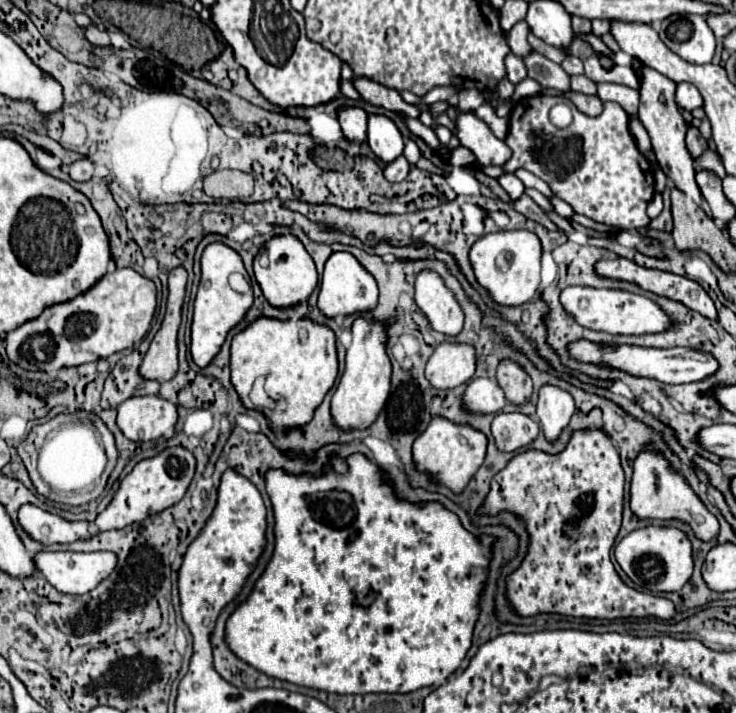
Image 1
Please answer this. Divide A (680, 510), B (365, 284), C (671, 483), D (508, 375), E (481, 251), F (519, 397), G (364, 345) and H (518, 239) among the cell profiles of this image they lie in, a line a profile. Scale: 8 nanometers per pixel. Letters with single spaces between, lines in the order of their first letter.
A C
B
D F
E H
G

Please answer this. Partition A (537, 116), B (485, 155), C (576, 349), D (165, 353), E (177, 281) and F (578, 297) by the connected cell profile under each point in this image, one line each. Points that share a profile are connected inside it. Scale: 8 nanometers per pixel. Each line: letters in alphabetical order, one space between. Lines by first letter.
A
B
C
D E
F

